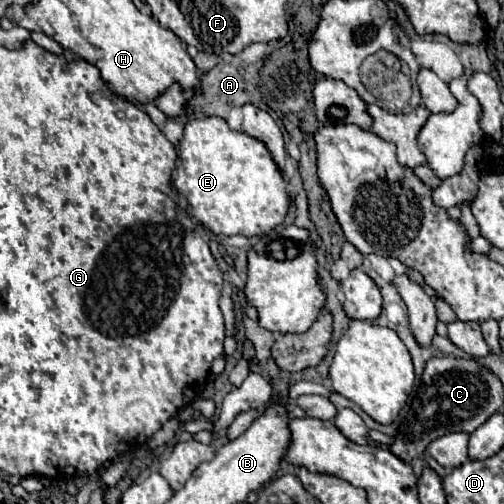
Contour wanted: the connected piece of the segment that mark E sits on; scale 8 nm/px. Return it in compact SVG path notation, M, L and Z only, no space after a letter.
M219 117L191 119L179 143L179 165L173 187L193 209L193 217L215 235L255 237L277 227L289 209L285 181L273 163L267 147L245 135L231 131Z

